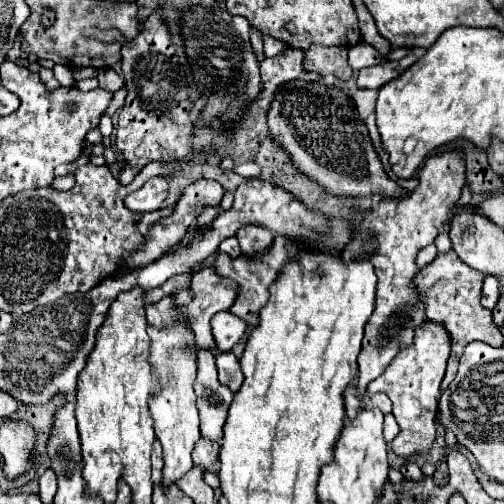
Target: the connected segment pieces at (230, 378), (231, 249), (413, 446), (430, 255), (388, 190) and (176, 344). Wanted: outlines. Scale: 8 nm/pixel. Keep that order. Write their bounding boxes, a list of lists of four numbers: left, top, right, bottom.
[[215,351,243,393],[219,237,241,257],[367,321,451,457],[416,244,438,270],[267,79,407,197],[147,319,201,485]]

